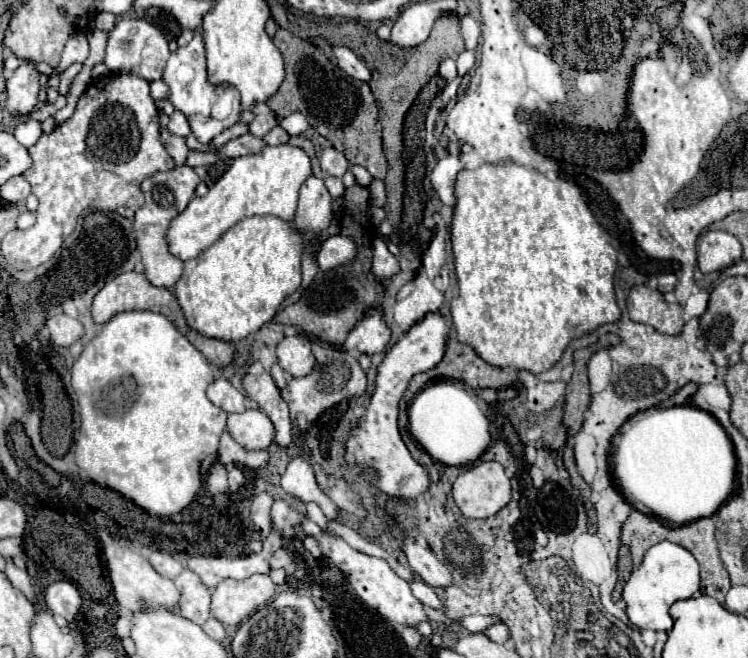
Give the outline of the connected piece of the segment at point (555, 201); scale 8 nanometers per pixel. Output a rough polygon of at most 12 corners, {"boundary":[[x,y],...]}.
{"boundary":[[461,170],[457,338],[541,374],[617,322],[577,184]]}

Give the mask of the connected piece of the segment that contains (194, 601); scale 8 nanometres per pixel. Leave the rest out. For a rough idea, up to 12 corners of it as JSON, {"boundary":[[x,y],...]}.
{"boundary":[[183,570],[179,614],[195,624],[211,616],[211,594],[197,574]]}

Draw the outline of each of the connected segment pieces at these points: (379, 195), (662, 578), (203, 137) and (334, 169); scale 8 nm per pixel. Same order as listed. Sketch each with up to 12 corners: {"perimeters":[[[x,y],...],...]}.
{"perimeters":[[[373,180],[369,186],[371,204],[385,204],[385,182]],[[679,544],[645,552],[623,588],[629,620],[671,630],[669,608],[699,594],[699,564]],[[201,34],[161,78],[207,144],[239,120],[239,92],[207,82]],[[325,148],[319,154],[321,170],[341,178],[349,170],[347,158]]]}

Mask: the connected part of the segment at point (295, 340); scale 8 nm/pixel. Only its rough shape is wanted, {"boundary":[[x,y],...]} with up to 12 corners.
{"boundary":[[285,336],[277,346],[279,366],[293,378],[317,362],[307,336]]}

